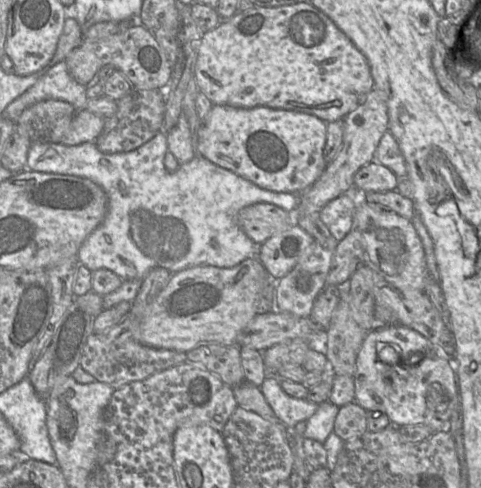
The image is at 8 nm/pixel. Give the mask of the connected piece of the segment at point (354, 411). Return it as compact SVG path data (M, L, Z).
M355 401L339 407L334 432L344 441L351 441L368 430L367 411Z

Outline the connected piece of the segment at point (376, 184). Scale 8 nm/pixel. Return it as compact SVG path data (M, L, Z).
M372 160L354 174L353 186L363 192L395 190L397 176L389 168Z

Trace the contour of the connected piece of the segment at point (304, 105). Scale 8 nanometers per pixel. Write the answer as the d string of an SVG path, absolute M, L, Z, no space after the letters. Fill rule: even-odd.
M309 1L278 7L253 7L247 11L237 12L229 19L222 19L214 29L202 35L198 46L194 75L198 89L203 92L214 105L228 105L240 108L267 106L294 110L315 115L325 122L343 119L349 112L363 103L366 95L374 88L370 66L364 54L326 14Z

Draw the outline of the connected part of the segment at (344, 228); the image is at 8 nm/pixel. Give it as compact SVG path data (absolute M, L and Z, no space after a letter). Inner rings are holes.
M346 193L321 208L320 219L337 241L341 241L353 228L354 210L355 201Z

